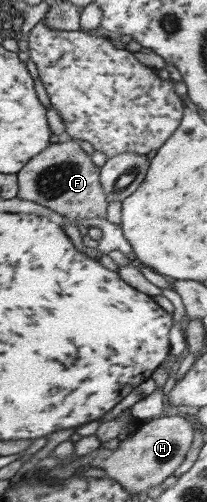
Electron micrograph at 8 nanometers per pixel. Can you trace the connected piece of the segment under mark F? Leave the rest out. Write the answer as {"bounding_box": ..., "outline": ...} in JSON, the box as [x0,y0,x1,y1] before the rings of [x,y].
{"bounding_box":[18,138,109,220],"outline":[[[64,138],[32,158],[18,172],[18,194],[22,200],[36,202],[65,216],[67,220],[107,218],[109,202],[100,182],[101,169],[92,162],[78,141]]]}

